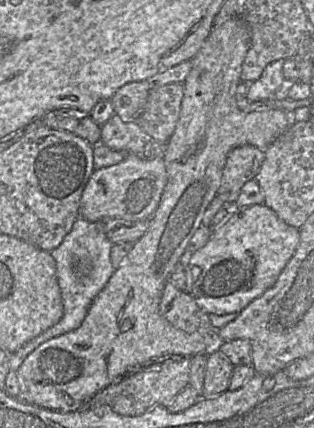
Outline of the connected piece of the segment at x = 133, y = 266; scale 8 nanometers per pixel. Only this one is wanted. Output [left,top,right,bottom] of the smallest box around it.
[17,17,289,412]

